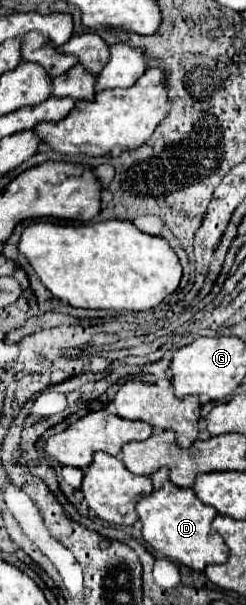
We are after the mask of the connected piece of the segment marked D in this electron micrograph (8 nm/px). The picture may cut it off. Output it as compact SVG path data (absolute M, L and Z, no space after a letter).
M162 468L151 475L154 492L150 496L144 496L140 498L140 502L136 504L136 512L142 520L142 534L144 534L144 540L148 542L148 546L154 548L154 552L158 556L166 556L174 562L180 562L196 572L204 572L206 566L210 564L220 564L220 562L226 562L228 560L228 546L226 542L222 540L222 536L212 528L212 520L216 518L216 508L212 506L206 506L202 504L196 496L194 496L194 490L192 488L180 488L176 484L172 484L169 478L169 470Z

